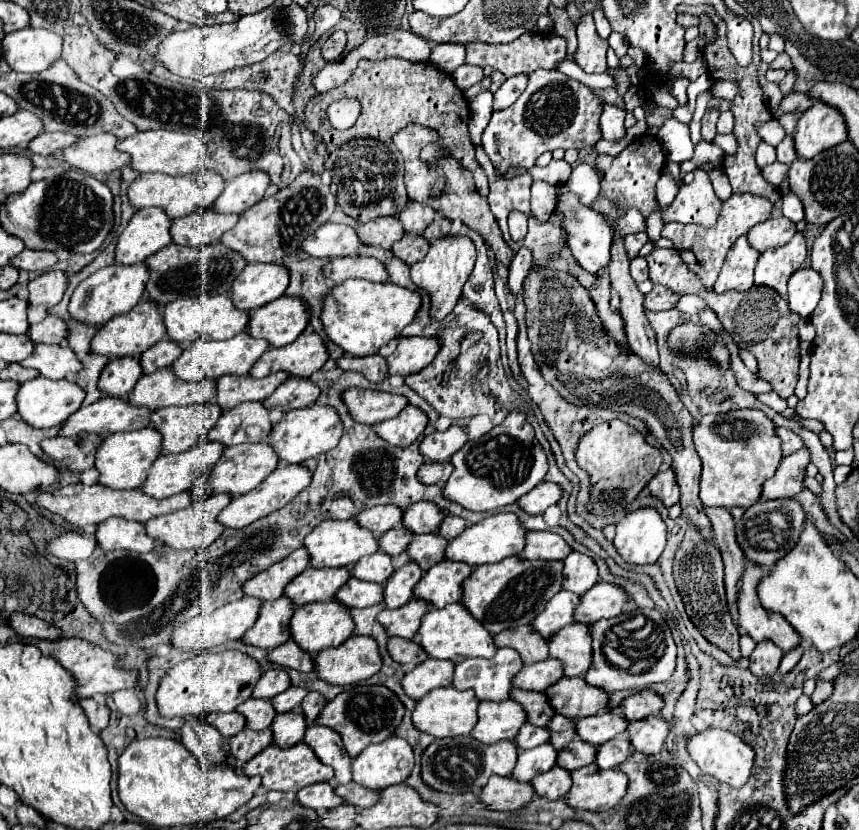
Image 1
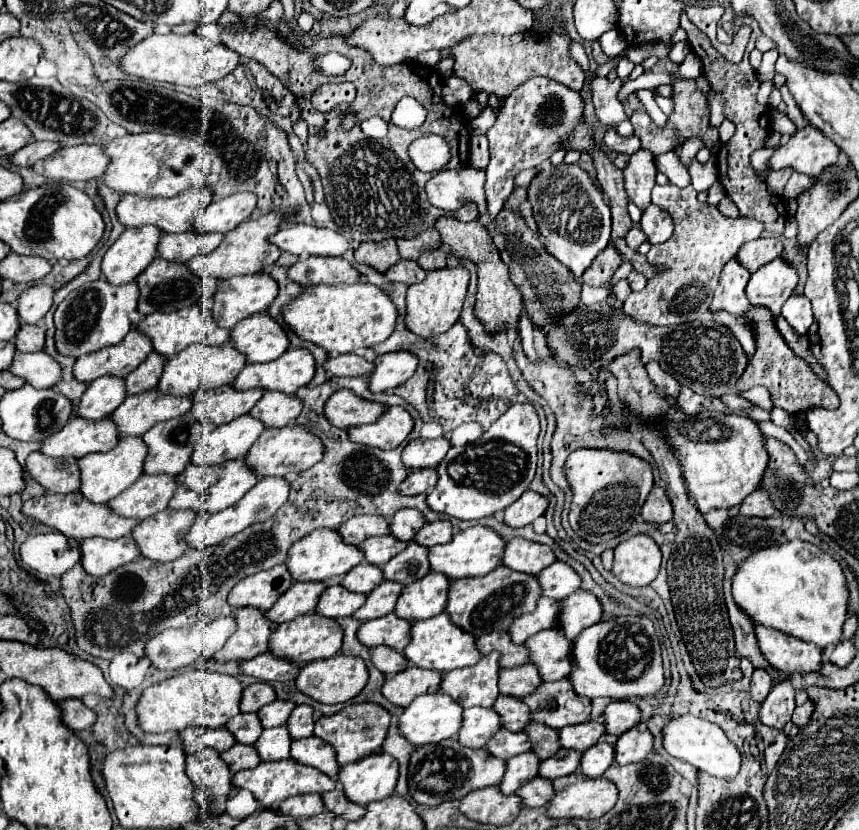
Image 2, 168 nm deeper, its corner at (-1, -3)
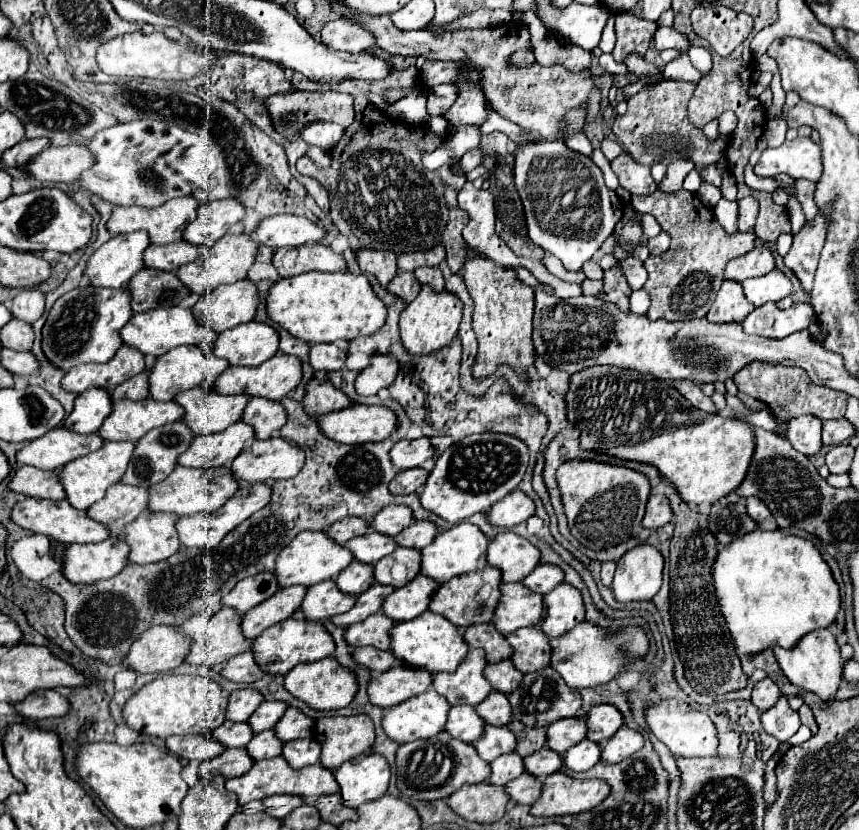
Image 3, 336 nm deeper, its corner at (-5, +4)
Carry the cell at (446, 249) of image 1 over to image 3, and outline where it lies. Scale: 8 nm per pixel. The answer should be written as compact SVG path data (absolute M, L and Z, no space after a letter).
M423 285L419 295L413 299L413 303L409 303L401 317L399 317L399 329L401 329L401 341L405 345L407 351L415 353L415 355L423 355L423 353L433 353L437 349L443 349L445 345L449 345L453 341L453 337L457 335L457 327L461 323L461 299L457 299L453 293L449 291L433 291L429 285Z

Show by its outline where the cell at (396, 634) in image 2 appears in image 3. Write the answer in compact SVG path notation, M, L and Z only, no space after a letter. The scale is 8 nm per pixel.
M383 611L367 617L365 621L359 621L351 625L351 629L345 631L345 641L351 647L361 647L361 645L373 645L377 649L387 651L391 647L389 631L393 629L395 621L385 617Z

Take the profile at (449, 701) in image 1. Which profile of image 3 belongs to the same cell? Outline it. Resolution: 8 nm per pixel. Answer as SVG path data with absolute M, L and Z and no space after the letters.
M429 687L425 693L391 707L383 717L383 729L397 743L427 739L445 729L449 707L449 701Z

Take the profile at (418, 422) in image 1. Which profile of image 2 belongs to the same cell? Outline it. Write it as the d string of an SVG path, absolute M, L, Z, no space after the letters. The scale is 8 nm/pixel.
M393 406L385 410L381 418L377 418L371 424L347 428L347 436L351 442L357 444L391 450L397 448L409 436L411 430L413 430L413 420L409 412L401 406Z

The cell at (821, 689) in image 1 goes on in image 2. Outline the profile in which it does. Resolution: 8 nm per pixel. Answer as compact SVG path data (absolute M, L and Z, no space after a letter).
M807 700L803 706L797 706L797 708L795 708L795 712L793 712L793 718L791 718L793 726L797 726L797 728L803 728L803 726L809 722L811 714L813 714L813 702L811 702L811 700Z

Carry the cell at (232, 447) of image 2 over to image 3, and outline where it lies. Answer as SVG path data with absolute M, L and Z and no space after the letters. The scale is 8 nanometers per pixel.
M233 423L221 433L197 435L191 447L179 457L179 465L185 467L229 467L233 459L253 443L253 427L247 423Z

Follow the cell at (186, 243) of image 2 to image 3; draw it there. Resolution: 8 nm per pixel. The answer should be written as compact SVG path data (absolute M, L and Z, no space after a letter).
M165 243L165 245L149 245L145 249L145 267L161 269L161 271L177 271L183 263L189 263L197 259L199 247L193 247L193 243Z

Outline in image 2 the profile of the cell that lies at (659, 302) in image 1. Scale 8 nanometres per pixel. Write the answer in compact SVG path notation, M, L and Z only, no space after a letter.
M665 184L665 186L655 186L653 188L653 204L659 206L661 210L669 212L669 216L673 218L675 230L673 236L659 246L651 246L651 250L647 252L647 262L655 268L663 266L663 274L655 278L647 280L645 290L641 292L633 292L625 302L623 302L623 310L625 314L637 318L637 322L647 322L647 324L655 324L655 326L671 326L671 324L685 324L685 322L695 322L701 316L705 316L709 312L711 306L711 298L713 292L719 284L719 274L723 270L723 266L735 258L737 250L751 240L757 240L763 234L763 226L761 222L753 222L753 218L727 218L723 216L715 206L709 204L701 204L697 200L697 194L693 190L693 186L687 188L677 188L673 184Z

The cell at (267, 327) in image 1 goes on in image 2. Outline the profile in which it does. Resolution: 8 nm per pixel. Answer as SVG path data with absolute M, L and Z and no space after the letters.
M265 312L245 318L231 330L231 344L245 354L247 364L277 360L289 346L283 328Z

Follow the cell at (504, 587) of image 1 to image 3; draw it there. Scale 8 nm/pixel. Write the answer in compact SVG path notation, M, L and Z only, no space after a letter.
M485 567L483 571L457 575L445 585L439 587L439 591L433 595L433 603L429 609L433 613L439 613L447 617L455 627L469 627L475 623L489 623L493 619L493 611L497 609L497 603L501 599L501 571L497 567Z

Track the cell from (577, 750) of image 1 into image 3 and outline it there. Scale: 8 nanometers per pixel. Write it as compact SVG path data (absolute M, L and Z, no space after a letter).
M547 747L543 751L537 751L529 757L525 757L525 769L527 769L527 773L531 773L535 777L547 777L551 773L557 773L561 767L563 767L561 755L553 753Z

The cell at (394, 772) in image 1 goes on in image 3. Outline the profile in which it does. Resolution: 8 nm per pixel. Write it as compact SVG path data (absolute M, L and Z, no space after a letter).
M363 753L337 767L335 779L341 787L345 805L359 807L365 801L373 801L387 793L391 767L383 755Z

